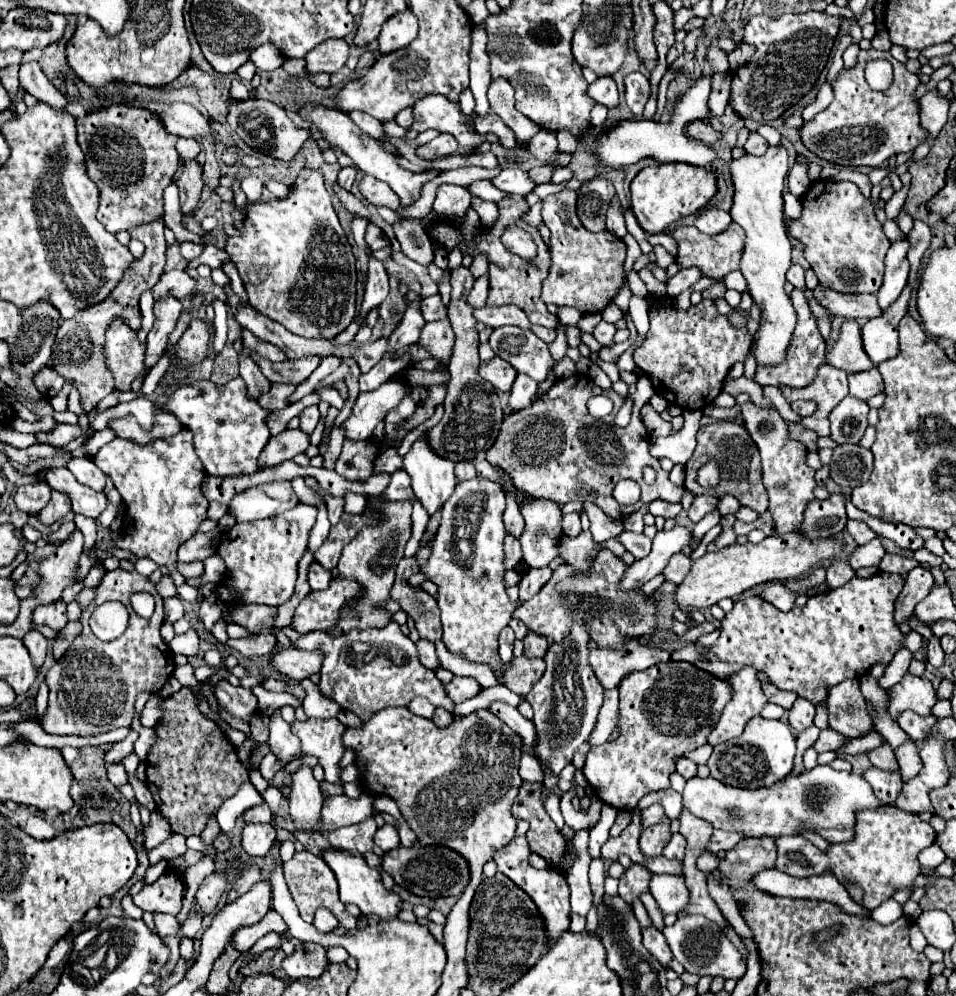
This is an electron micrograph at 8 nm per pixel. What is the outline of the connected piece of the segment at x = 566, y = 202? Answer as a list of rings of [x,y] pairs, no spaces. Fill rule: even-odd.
[[[562,190],[560,194],[550,194],[542,202],[542,218],[550,230],[550,254],[552,266],[550,274],[542,286],[542,300],[556,306],[574,306],[582,314],[596,314],[606,308],[606,304],[624,286],[624,258],[626,244],[604,232],[588,232],[576,214],[576,192]]]

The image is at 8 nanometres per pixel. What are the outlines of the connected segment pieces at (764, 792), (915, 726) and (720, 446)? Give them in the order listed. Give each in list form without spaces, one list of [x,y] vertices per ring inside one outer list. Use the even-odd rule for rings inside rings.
[[[816,766],[814,770],[806,770],[800,776],[788,776],[780,784],[772,784],[770,788],[758,788],[758,790],[732,788],[720,784],[720,780],[714,778],[694,776],[686,782],[686,788],[682,792],[682,806],[696,816],[712,820],[714,828],[742,832],[746,836],[766,836],[766,834],[790,836],[790,834],[798,834],[798,828],[814,828],[828,842],[844,842],[844,840],[852,840],[854,836],[854,812],[880,806],[880,802],[876,800],[870,784],[862,776],[852,772],[836,772],[830,766]]]
[[[904,712],[904,716],[900,716],[898,726],[912,738],[912,740],[924,740],[932,734],[932,728],[936,726],[938,718],[928,716],[928,718],[920,718],[914,712]]]
[[[720,420],[708,426],[702,426],[698,430],[698,446],[692,454],[692,458],[686,462],[686,480],[684,486],[694,492],[694,494],[712,494],[712,496],[720,496],[720,494],[734,494],[742,506],[748,506],[752,510],[756,510],[758,514],[766,512],[768,508],[768,496],[766,496],[766,488],[762,484],[762,464],[760,464],[760,454],[758,448],[754,444],[754,440],[750,438],[748,430],[744,428],[742,422],[728,422],[728,420]],[[708,462],[716,462],[720,468],[720,482],[712,488],[702,488],[696,482],[698,470],[700,466],[708,464]]]

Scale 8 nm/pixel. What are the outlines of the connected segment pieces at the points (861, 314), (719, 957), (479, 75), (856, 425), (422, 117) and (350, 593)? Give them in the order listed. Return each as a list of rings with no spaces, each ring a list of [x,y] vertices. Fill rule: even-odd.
[[[824,286],[814,288],[814,298],[836,316],[846,318],[876,318],[882,314],[874,294],[840,294]]]
[[[704,916],[678,918],[672,926],[664,926],[662,934],[666,936],[674,958],[686,968],[686,972],[700,974],[700,976],[704,974],[722,976],[722,978],[732,978],[732,980],[740,980],[746,972],[746,964],[740,960],[740,952],[736,952],[734,944],[722,936],[720,926],[712,924]]]
[[[482,24],[474,26],[472,32],[472,48],[470,48],[470,90],[476,98],[474,114],[478,118],[486,118],[490,110],[488,102],[488,86],[492,78],[488,76],[488,52],[486,52],[486,34]]]
[[[846,396],[832,412],[830,412],[830,438],[836,444],[844,442],[860,442],[868,428],[868,404],[860,398]]]
[[[440,94],[426,96],[414,106],[414,124],[410,130],[424,132],[428,128],[454,134],[462,148],[474,148],[486,140],[486,136],[474,130],[474,118],[464,118],[460,104]]]
[[[334,578],[332,586],[324,592],[310,592],[300,606],[296,608],[292,626],[300,634],[308,634],[312,630],[328,630],[336,624],[342,606],[348,600],[358,598],[358,584],[354,580]]]

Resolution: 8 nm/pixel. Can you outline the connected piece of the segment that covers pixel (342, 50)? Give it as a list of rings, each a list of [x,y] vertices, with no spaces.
[[[344,38],[326,40],[324,44],[318,44],[312,52],[308,52],[308,56],[306,56],[308,72],[334,74],[346,64],[348,56],[350,56],[350,44]]]

